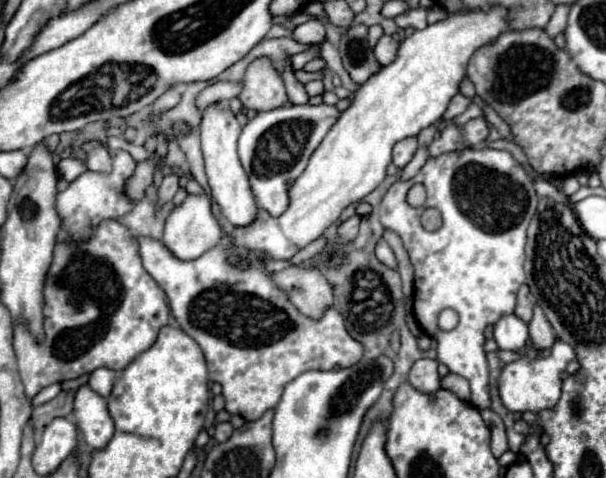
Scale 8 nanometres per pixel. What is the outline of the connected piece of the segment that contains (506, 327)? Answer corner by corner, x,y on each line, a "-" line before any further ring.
508,314
494,324
494,340
500,350
522,350
528,342
528,324

